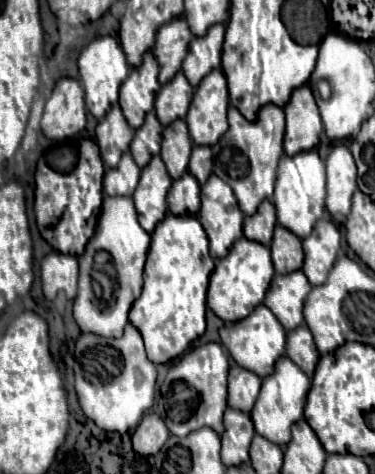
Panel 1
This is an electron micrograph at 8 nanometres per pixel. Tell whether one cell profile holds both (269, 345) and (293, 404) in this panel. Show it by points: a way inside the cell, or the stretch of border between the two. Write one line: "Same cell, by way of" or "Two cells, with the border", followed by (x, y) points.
Two cells, with the border (262, 379), (269, 377), (271, 374), (274, 374), (277, 360), (281, 358), (281, 356), (286, 355)

